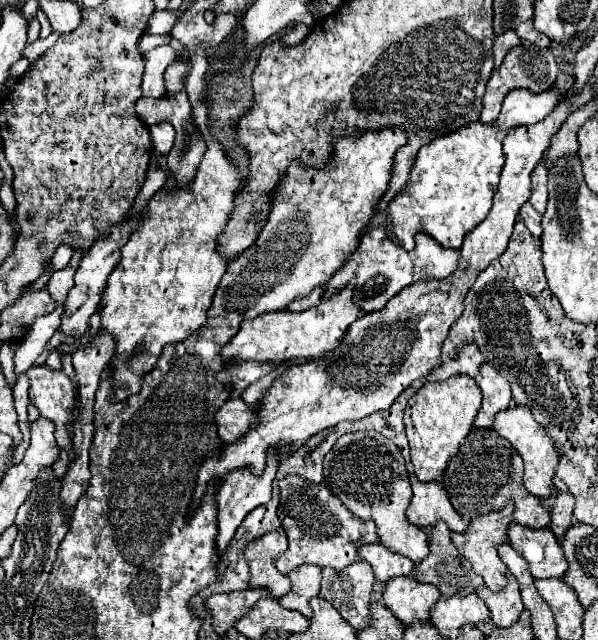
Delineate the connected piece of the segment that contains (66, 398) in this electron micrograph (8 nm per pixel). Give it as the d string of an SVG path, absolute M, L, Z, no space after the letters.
M32 366L28 370L28 376L30 376L30 400L40 410L42 418L54 422L58 448L66 450L72 460L74 450L68 426L72 422L72 412L76 406L74 384L64 372L50 370L46 366Z

